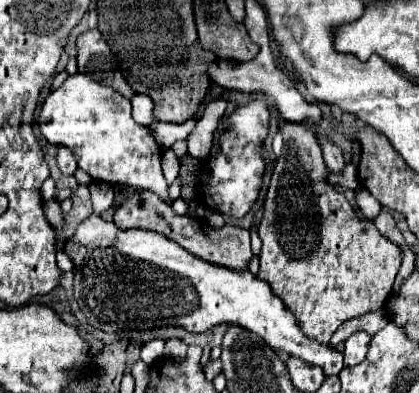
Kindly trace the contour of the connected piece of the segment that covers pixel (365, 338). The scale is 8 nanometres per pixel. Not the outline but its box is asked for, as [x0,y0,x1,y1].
[344,331,372,367]

